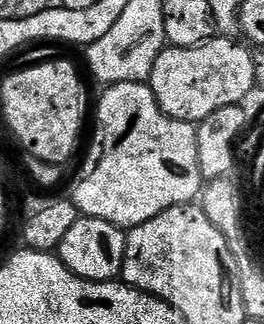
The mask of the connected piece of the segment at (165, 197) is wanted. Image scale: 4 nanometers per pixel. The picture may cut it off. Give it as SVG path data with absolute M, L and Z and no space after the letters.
M118 82L108 90L94 106L96 131L88 146L88 155L80 166L80 175L72 186L70 201L83 217L106 220L121 228L131 228L154 220L172 206L187 207L201 197L202 175L198 164L198 140L196 126L190 122L179 122L169 118L156 103L151 85L139 82Z

